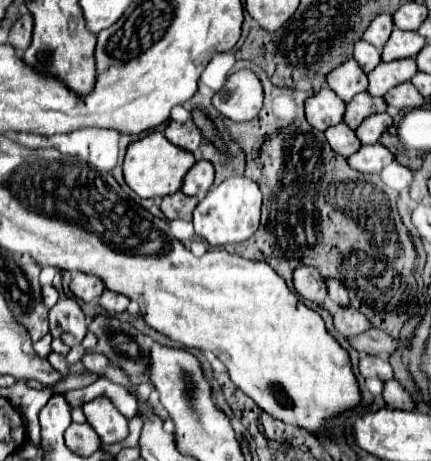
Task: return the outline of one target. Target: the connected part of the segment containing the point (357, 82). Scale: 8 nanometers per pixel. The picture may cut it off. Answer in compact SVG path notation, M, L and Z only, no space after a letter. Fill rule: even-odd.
M347 60L327 74L327 88L331 88L341 100L351 102L355 94L367 90L367 76L355 60Z

